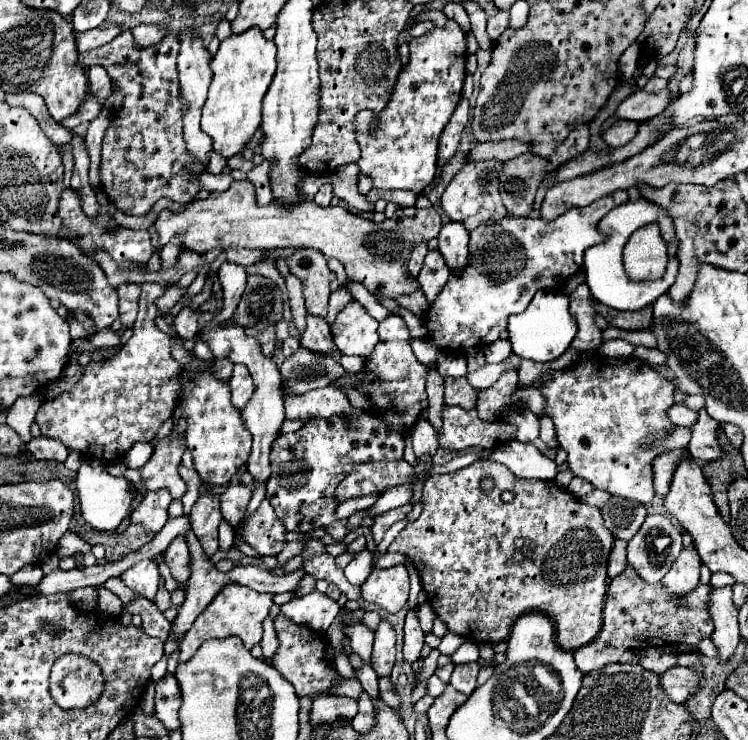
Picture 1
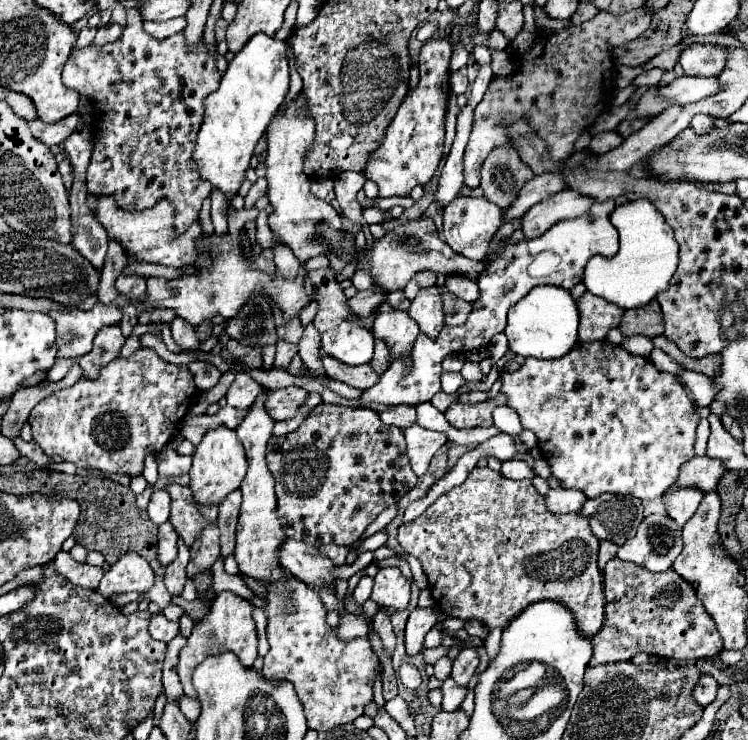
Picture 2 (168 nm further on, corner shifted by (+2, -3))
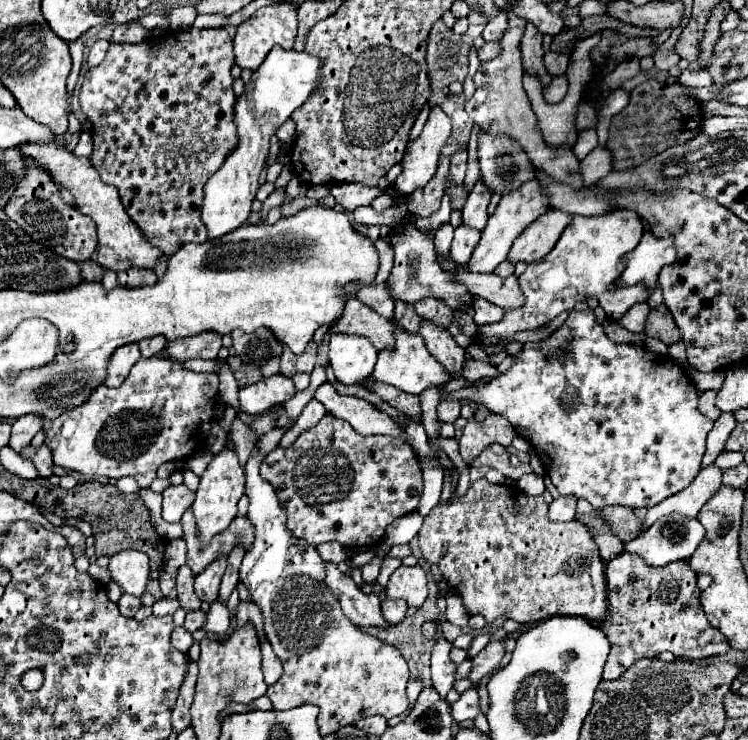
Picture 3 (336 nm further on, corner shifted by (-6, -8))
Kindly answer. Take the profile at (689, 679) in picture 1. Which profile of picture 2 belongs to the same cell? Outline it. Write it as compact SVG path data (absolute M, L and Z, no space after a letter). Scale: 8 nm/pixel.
M702 676L698 680L698 686L692 690L692 698L700 704L700 706L708 706L714 698L716 698L716 690L718 690L718 684L712 676Z

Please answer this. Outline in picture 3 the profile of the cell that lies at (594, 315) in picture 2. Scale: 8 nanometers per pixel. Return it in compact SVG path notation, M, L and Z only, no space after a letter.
M638 303L618 323L622 327L626 327L628 331L632 331L632 333L644 333L644 325L646 325L648 313L650 313L650 307L646 303Z

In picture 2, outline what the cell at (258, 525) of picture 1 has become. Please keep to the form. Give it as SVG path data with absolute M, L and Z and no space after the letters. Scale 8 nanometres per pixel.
M286 538L278 548L278 558L280 558L280 564L288 568L302 582L308 582L320 588L324 582L334 580L330 574L334 564L328 558L320 556L314 546L308 546L300 540Z

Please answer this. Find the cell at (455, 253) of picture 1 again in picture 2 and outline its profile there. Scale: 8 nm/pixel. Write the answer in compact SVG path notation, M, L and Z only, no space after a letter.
M448 274L446 276L446 290L466 302L474 302L478 298L478 286L474 280L466 278L464 274Z

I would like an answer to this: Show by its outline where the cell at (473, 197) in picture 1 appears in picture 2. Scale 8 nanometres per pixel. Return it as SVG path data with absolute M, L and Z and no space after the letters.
M456 196L446 208L444 208L444 238L446 244L456 250L458 254L470 258L470 260L482 260L488 252L488 246L498 232L498 228L504 222L504 214L498 206L488 202L484 196L472 198L472 196Z

